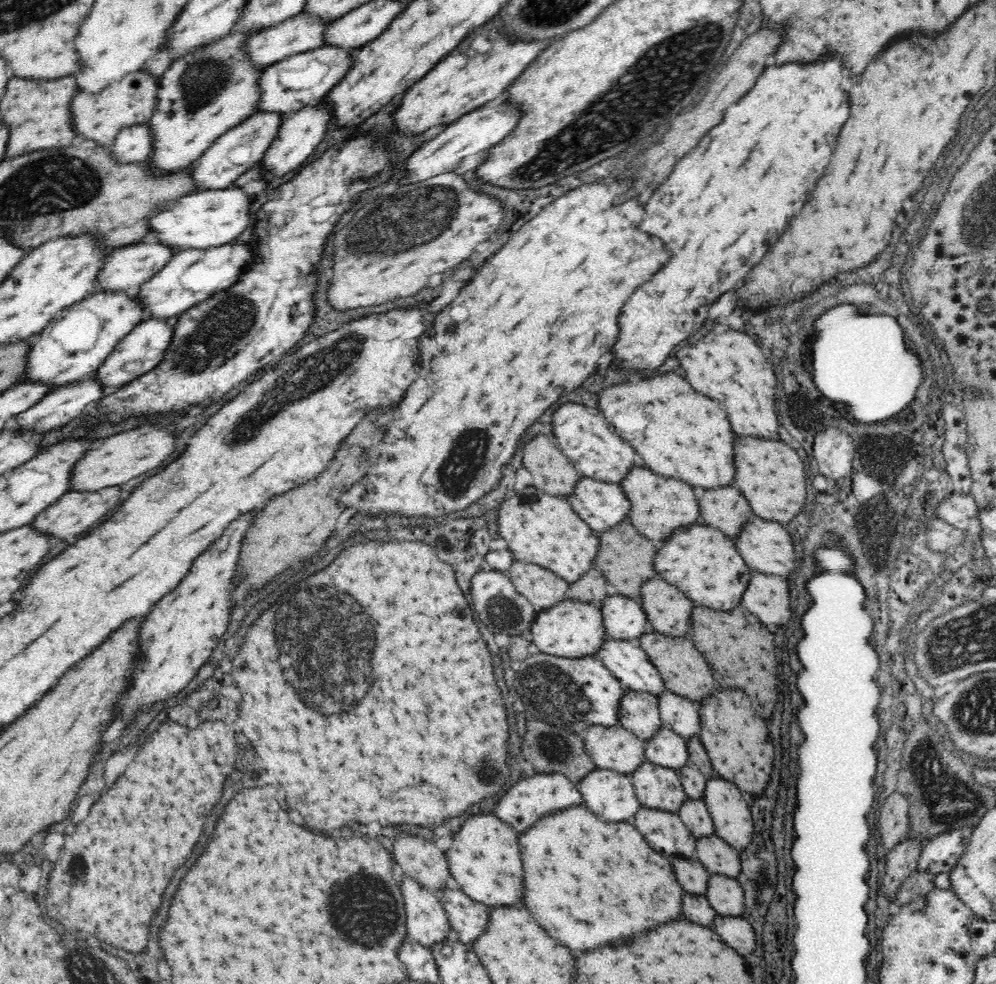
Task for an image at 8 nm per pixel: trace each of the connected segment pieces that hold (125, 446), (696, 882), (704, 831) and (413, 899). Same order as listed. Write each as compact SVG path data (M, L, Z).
M148 424L135 430L121 432L99 442L99 448L90 449L72 466L71 484L67 492L92 494L104 488L124 484L148 470L162 466L162 462L174 452L174 434L160 424Z
M674 856L670 859L670 865L682 890L695 895L704 895L710 872L698 861L698 857L685 859Z
M688 797L682 802L677 814L695 837L706 837L714 833L712 817L702 799Z
M406 876L402 878L398 884L406 904L406 936L425 947L452 937L450 923L442 903L438 901L438 894L415 880Z

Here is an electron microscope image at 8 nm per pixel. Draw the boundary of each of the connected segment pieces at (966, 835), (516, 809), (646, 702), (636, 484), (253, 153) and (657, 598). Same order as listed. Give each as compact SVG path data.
M965 826L932 837L922 846L915 870L934 877L942 872L949 873L966 850L972 831L972 827Z
M535 772L528 778L524 778L526 775L521 776L522 778L516 780L512 788L508 788L500 796L500 800L496 804L496 810L494 810L494 814L500 820L508 822L516 832L524 832L528 826L532 826L544 814L550 814L554 810L562 810L562 808L568 808L568 806L582 804L582 794L576 789L576 782L562 773Z
M625 689L618 700L618 724L640 737L649 739L660 728L658 697L644 691Z
M632 468L632 472L628 472L618 485L630 501L626 518L642 536L650 540L664 540L674 528L694 524L698 518L698 500L694 496L694 488L682 480L662 478L644 468Z
M254 113L220 136L189 168L191 192L228 189L235 184L235 180L262 160L262 156L276 139L283 119L280 113Z
M648 580L642 584L639 602L646 612L649 629L672 636L684 636L690 632L692 600L664 580Z

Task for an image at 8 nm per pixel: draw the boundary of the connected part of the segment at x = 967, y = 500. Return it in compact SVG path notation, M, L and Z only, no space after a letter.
M954 494L938 504L936 514L938 518L942 518L947 524L952 524L954 528L966 530L969 521L979 514L978 508L975 499L970 494L958 494L958 496Z

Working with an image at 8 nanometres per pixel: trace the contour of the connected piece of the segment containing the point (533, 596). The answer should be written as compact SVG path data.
M513 561L502 573L512 581L516 591L532 603L535 611L562 602L570 586L547 568L523 561Z

